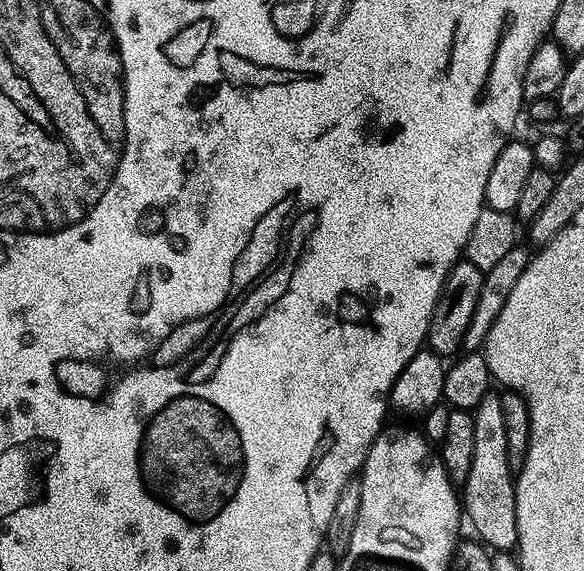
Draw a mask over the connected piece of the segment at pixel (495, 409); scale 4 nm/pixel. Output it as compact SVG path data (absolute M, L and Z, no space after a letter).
M491 390L480 402L480 406L476 406L472 411L476 422L476 446L472 449L472 470L468 470L468 478L460 492L461 499L464 501L464 516L468 524L474 527L473 535L487 549L510 550L518 543L516 498L514 497L516 476L508 458L508 437L504 435L504 413L500 407L499 393Z

